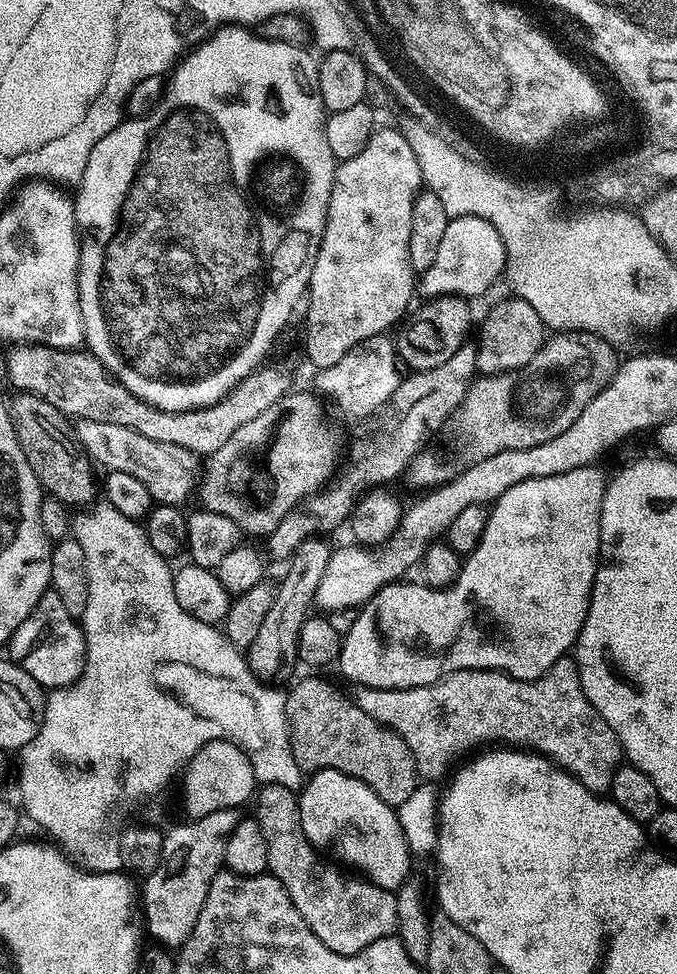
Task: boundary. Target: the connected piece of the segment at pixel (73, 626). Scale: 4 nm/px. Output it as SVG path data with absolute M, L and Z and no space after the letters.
M51 590L42 594L30 618L26 618L22 626L18 626L6 645L6 651L44 690L69 688L84 672L86 642L83 627L78 623L77 617L68 613L66 606L62 606L62 598L58 598L58 594Z

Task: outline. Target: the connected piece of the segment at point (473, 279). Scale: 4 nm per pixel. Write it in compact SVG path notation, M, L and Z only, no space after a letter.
M457 214L449 219L446 230L443 231L442 242L438 245L437 254L430 268L419 277L418 288L425 292L428 298L473 298L488 292L496 284L496 279L502 277L509 263L508 250L503 244L502 235L490 219L484 219L473 214Z

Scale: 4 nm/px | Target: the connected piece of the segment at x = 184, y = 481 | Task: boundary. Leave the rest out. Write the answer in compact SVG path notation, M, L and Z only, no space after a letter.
M77 419L74 424L74 439L88 459L99 467L101 464L108 472L121 472L138 478L138 482L150 490L156 504L183 505L183 500L197 487L198 460L193 453L182 448L172 448L166 442L154 442L154 438L138 434L138 430L114 426L110 422Z

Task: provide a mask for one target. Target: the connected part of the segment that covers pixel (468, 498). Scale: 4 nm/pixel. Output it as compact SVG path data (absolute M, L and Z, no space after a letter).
M455 475L442 484L433 487L429 496L424 496L410 508L403 509L396 532L384 544L376 547L337 547L330 558L330 566L326 566L326 574L322 574L322 582L318 582L315 607L328 614L340 612L343 608L359 609L378 590L388 584L403 581L407 577L404 575L421 563L428 545L434 538L447 533L448 527L462 510L478 504L491 505L502 498L502 494L506 494L506 490L510 490L512 486L512 482L506 486L486 486L486 482L460 482Z

